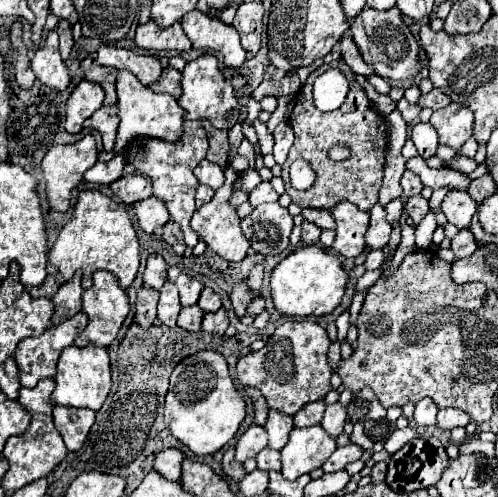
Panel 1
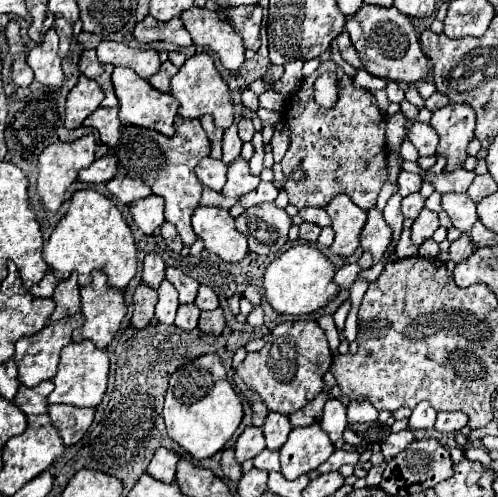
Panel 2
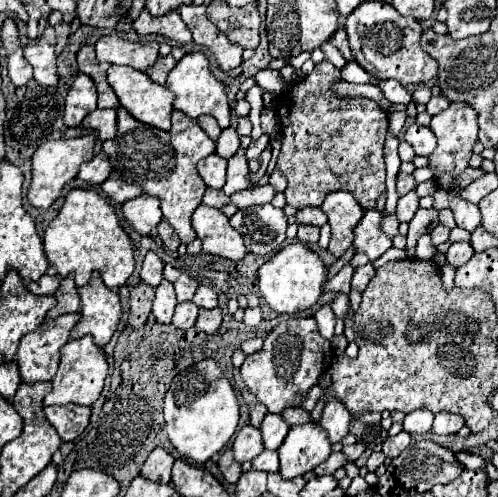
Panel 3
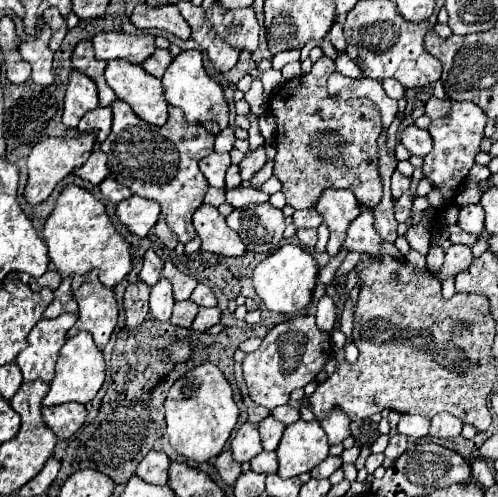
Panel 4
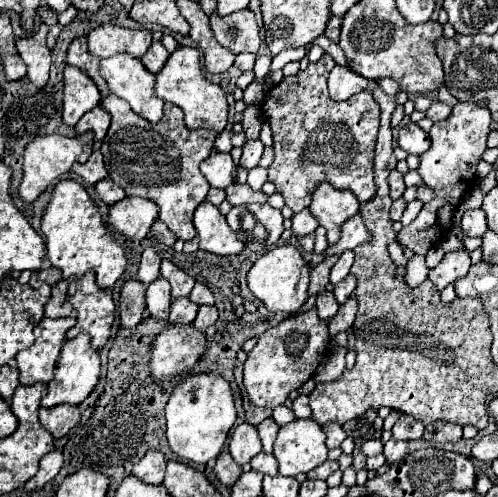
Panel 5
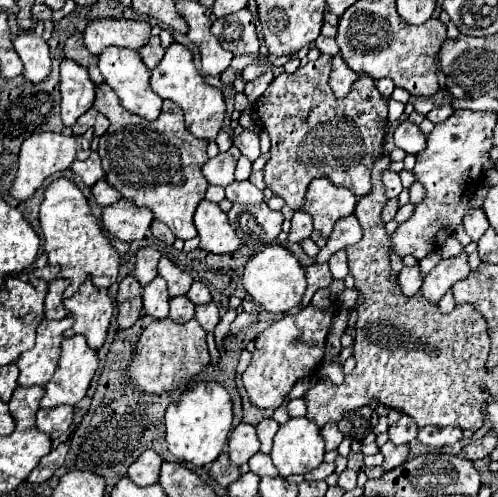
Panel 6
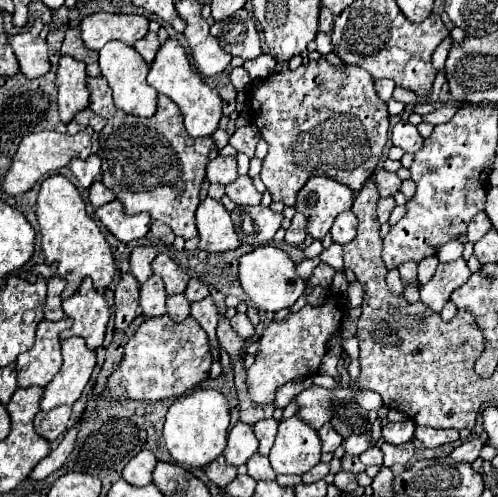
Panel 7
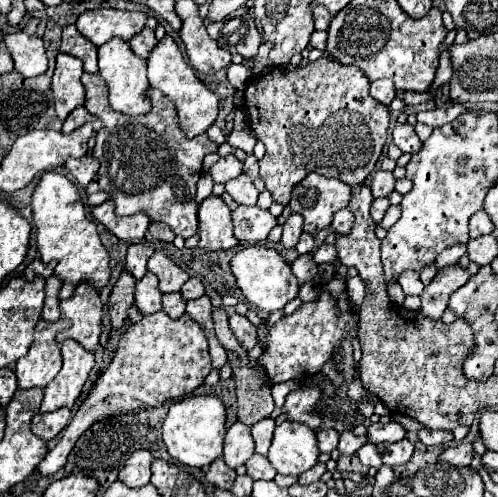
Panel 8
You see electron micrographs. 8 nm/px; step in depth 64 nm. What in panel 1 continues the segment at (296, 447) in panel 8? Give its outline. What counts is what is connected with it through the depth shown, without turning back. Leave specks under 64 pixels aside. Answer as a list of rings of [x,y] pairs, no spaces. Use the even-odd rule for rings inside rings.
[[[320,424],[310,428],[294,428],[290,432],[288,444],[282,448],[282,476],[286,480],[296,480],[320,468],[330,454],[336,450],[332,436],[324,432]]]

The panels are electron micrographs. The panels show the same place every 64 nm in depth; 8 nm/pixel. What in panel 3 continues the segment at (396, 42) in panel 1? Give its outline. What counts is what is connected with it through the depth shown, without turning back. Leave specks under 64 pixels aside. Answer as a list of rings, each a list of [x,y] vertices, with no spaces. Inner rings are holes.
[[[362,2],[346,18],[348,44],[354,60],[374,78],[394,78],[402,86],[430,84],[438,76],[438,64],[420,48],[422,26],[418,20],[408,20],[398,14],[392,4],[386,2]]]

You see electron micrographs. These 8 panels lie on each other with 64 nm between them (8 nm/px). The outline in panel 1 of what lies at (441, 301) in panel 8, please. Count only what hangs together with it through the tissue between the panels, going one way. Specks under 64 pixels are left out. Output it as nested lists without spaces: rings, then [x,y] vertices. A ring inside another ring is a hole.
[[[460,230],[458,236],[452,240],[450,248],[452,248],[456,260],[460,260],[460,258],[470,256],[478,246],[476,246],[476,240],[474,240],[474,236],[472,236],[470,230]]]

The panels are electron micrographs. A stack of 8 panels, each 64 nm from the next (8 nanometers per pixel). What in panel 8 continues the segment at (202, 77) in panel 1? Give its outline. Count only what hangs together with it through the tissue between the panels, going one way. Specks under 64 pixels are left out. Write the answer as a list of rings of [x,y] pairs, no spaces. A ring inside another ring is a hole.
[[[164,36],[150,52],[148,56],[148,82],[152,88],[158,88],[162,90],[176,106],[176,116],[178,116],[178,126],[180,130],[192,138],[192,136],[198,136],[202,132],[208,130],[208,126],[216,120],[218,116],[218,96],[208,88],[204,86],[196,72],[190,68],[190,64],[184,60],[178,44],[170,38],[170,36]]]

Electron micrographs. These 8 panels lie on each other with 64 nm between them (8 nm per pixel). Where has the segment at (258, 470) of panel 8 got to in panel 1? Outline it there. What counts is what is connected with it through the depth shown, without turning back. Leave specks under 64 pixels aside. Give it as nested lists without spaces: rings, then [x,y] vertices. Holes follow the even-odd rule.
[[[264,448],[258,456],[256,456],[256,462],[258,462],[258,468],[260,470],[280,470],[280,452],[276,450],[270,450],[270,448]]]

